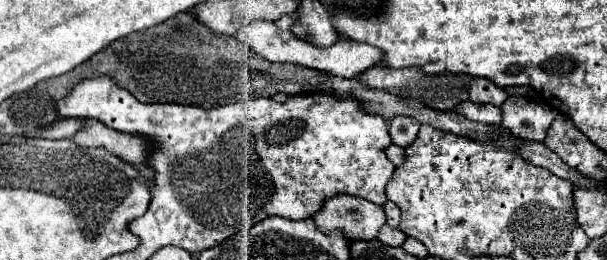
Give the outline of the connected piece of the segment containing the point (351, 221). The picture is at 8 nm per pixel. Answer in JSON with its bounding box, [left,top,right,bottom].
[314,196,386,240]

